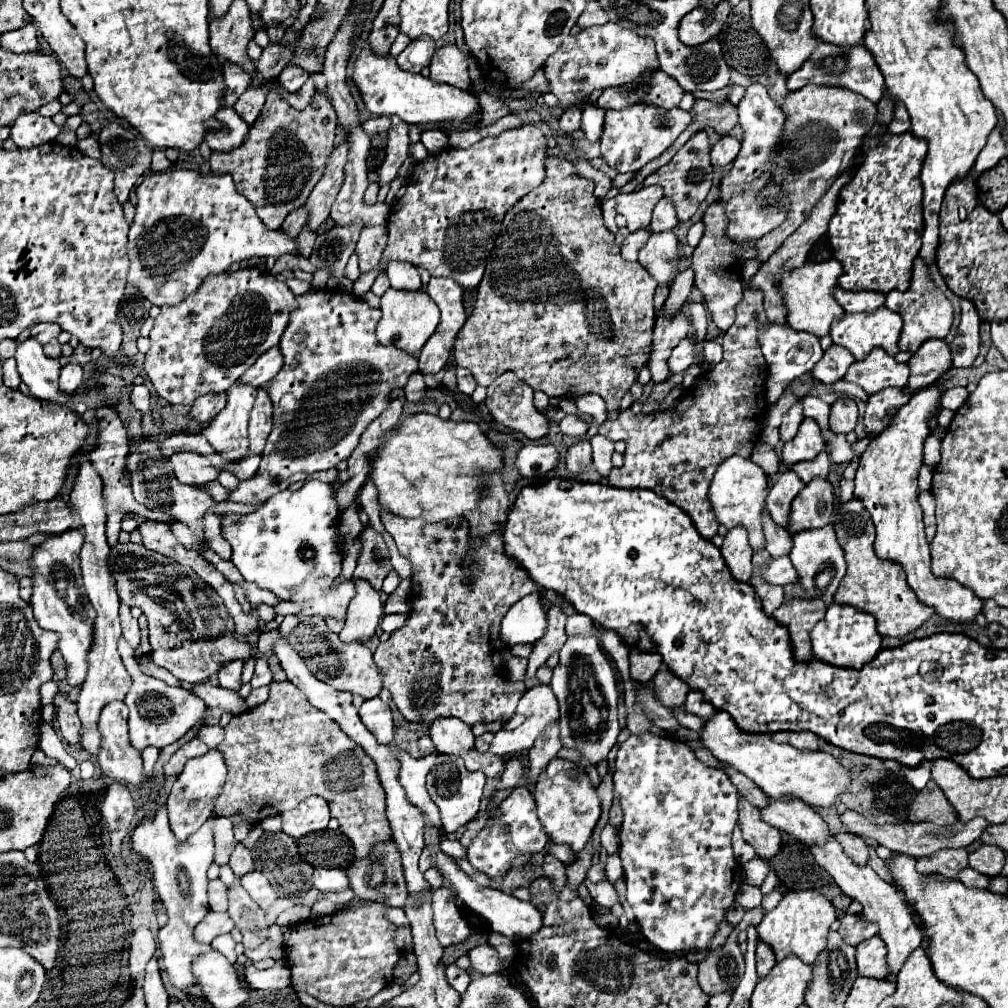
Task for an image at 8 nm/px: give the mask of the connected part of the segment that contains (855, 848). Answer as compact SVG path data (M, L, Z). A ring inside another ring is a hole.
M837 833L835 835L837 841L841 841L845 853L857 863L857 865L867 865L867 859L869 859L869 849L867 849L867 843L863 837L857 837L857 835L851 835L851 833Z

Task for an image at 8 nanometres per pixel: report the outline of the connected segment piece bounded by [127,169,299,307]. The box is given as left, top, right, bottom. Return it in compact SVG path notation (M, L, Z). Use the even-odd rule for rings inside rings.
M169 169L153 173L143 179L137 187L137 215L129 229L129 259L131 269L127 281L135 285L145 299L153 305L177 305L189 293L193 293L201 281L211 273L223 273L233 263L251 257L281 257L285 253L299 255L299 243L285 231L267 229L257 217L253 205L237 193L229 175L217 177L215 173L201 175L189 169Z

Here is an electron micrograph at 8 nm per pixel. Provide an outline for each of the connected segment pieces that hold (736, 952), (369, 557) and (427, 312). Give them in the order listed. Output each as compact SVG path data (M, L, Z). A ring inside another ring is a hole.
M737 929L699 963L699 985L707 995L733 991L745 971L745 959L737 943Z
M371 527L363 529L359 539L363 543L363 551L361 551L353 577L369 581L375 591L381 591L383 579L393 569L391 561L389 561L389 549L387 549L383 537Z
M389 289L381 297L381 311L383 317L377 323L377 339L381 345L393 345L413 355L419 355L421 347L433 335L439 323L439 309L427 293L399 293L397 289Z

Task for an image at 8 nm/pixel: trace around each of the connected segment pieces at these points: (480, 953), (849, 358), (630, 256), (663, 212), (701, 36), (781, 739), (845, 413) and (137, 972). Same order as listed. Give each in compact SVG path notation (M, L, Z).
M479 945L479 947L471 949L469 959L471 959L471 967L483 975L503 973L503 969L505 969L505 965L503 965L505 961L501 961L497 957L497 951L491 945Z
M833 345L831 349L825 351L825 357L821 359L821 363L815 365L811 375L821 383L831 385L831 383L837 383L845 377L847 369L853 361L855 361L855 357L847 349L841 349L837 345Z
M639 229L639 231L631 233L631 235L623 241L623 245L621 245L621 255L623 255L623 259L627 259L627 261L637 261L637 253L639 253L639 249L643 247L643 243L647 241L649 235L651 235L651 233L649 233L647 229Z
M663 197L655 209L653 209L653 219L651 219L651 231L653 233L661 233L661 231L669 231L679 223L677 213L675 213L675 205L671 199Z
M723 1L721 5L717 5L717 13L715 13L715 19L713 19L713 25L705 25L705 13L701 13L701 9L693 9L691 13L687 13L683 19L681 19L681 25L679 25L679 39L685 43L685 45L701 45L713 37L719 35L721 31L721 25L725 23L727 15L731 11L731 5L727 1Z
M781 731L781 733L775 733L775 735L771 735L771 737L773 737L773 741L777 741L777 743L789 743L789 745L793 745L793 747L797 747L797 749L811 749L811 751L817 751L817 749L819 749L819 747L817 747L819 737L817 737L815 733L811 733L811 731L801 731L801 733Z
M843 399L837 401L831 407L831 417L829 417L829 427L833 433L851 433L857 425L859 419L859 411L857 411L857 403L853 399Z
M139 927L133 931L133 939L131 939L131 967L133 967L131 975L133 975L133 981L143 979L145 965L153 957L155 949L157 949L157 941L155 941L155 935L151 933L149 927Z

